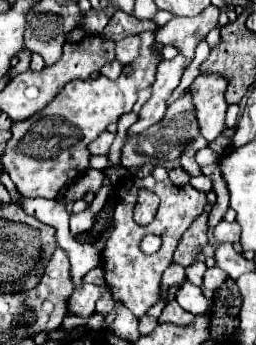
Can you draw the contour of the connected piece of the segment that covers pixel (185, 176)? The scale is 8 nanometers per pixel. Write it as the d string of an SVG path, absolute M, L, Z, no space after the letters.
M175 167L175 169L171 169L169 171L169 179L175 183L175 185L179 185L179 187L183 187L183 185L187 185L189 183L189 173L185 173L185 169L183 167Z

